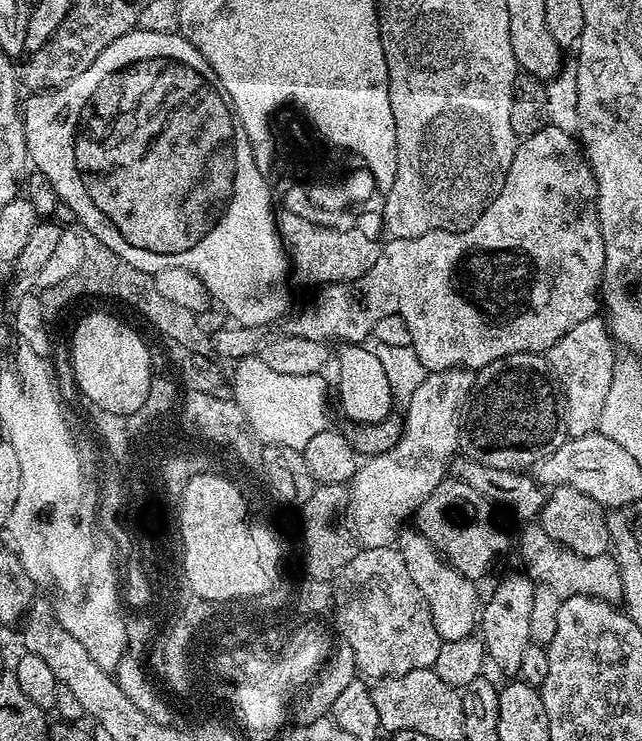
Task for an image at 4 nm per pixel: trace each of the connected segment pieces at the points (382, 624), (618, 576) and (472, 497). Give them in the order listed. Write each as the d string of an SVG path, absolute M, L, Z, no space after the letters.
M395 547L360 548L342 566L342 570L334 577L336 589L330 593L330 599L336 616L335 631L340 631L339 639L354 650L354 662L357 673L369 681L385 680L388 676L410 674L410 670L423 668L435 669L438 650L442 643L438 630L434 630L434 620L430 614L430 606L422 598L414 578L406 571L406 562L402 562L402 554Z
M528 522L520 532L520 560L524 563L523 571L537 585L554 590L562 598L565 596L597 596L600 600L620 602L624 598L624 586L620 565L615 555L605 554L586 558L574 554L574 550L564 548L542 530L538 522Z
M445 478L441 484L434 486L434 494L430 494L430 498L426 498L426 502L422 502L422 506L416 511L414 527L440 551L440 555L448 561L451 568L461 572L468 580L476 582L479 581L479 576L487 574L492 560L498 559L508 548L508 536L496 525L495 514L497 515L492 503L482 498L482 494L477 494L471 486L466 486L466 482Z

